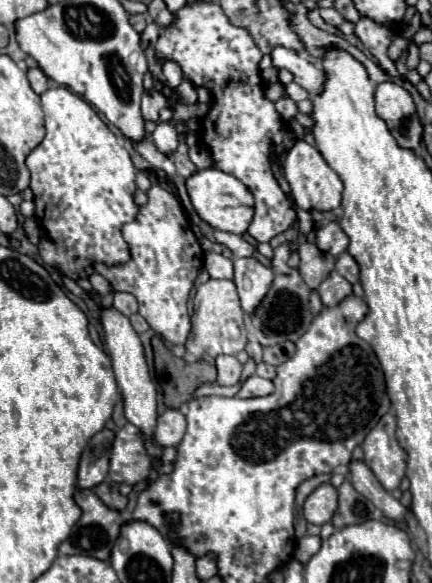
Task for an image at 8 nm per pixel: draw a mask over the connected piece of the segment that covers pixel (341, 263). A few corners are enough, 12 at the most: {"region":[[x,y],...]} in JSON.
{"region":[[349,253],[337,257],[335,269],[359,283],[359,265]]}

